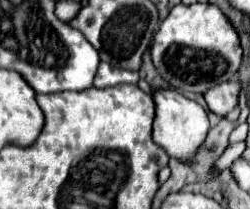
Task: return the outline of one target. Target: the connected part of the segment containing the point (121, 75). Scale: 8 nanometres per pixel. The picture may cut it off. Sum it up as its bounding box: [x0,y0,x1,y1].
[93,63,139,87]

